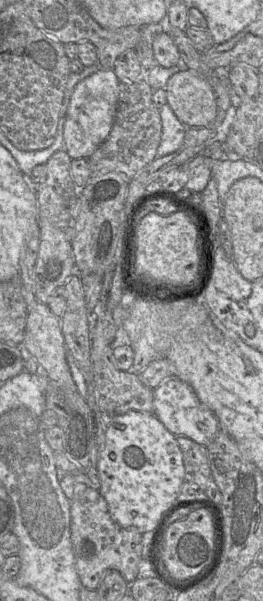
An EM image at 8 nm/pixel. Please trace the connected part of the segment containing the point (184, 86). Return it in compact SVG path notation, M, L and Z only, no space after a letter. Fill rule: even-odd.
M180 70L169 78L164 90L167 104L184 126L212 125L216 116L216 100L206 73Z

